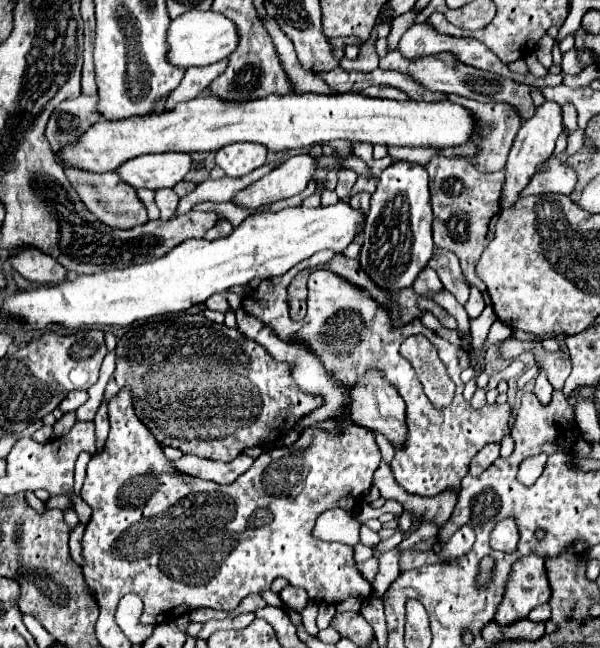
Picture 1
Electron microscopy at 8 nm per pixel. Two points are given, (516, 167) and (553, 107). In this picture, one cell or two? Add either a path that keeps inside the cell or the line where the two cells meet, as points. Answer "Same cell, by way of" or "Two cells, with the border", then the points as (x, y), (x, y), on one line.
Same cell, by way of (522, 157)

